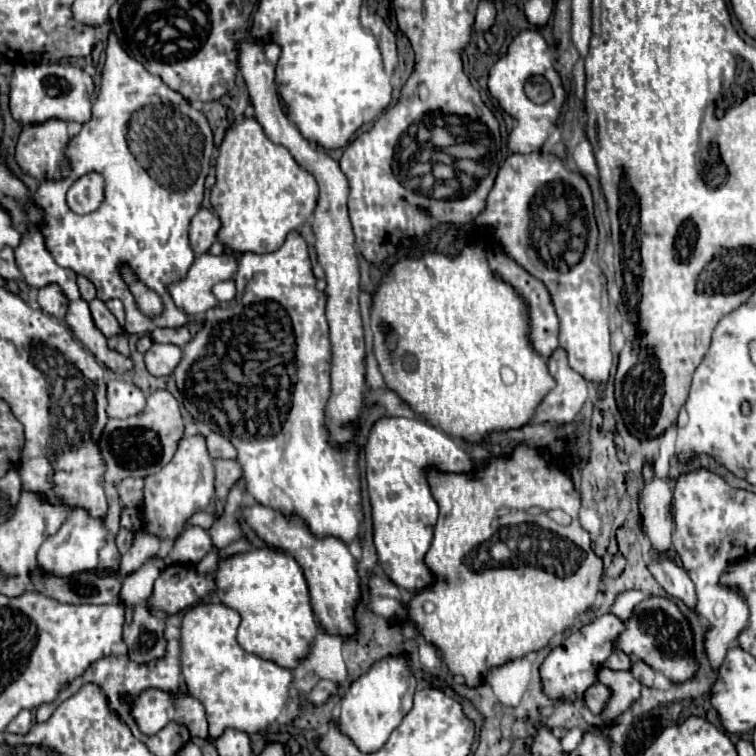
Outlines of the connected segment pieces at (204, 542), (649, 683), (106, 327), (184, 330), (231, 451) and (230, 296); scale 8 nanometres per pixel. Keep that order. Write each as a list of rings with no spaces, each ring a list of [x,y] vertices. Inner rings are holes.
[[[186,527],[174,541],[172,551],[164,559],[170,563],[190,563],[196,565],[208,551],[212,549],[212,541],[206,529],[202,527]]]
[[[636,659],[636,663],[632,665],[632,675],[634,675],[644,687],[654,687],[654,669],[648,667],[644,661]]]
[[[100,299],[90,301],[90,313],[92,313],[94,325],[100,329],[100,333],[104,337],[116,337],[116,335],[126,333],[124,327],[116,321],[116,317],[108,311],[108,307],[104,305],[104,301],[100,301]]]
[[[158,327],[150,335],[152,335],[154,343],[174,343],[178,347],[184,347],[192,339],[188,327],[176,327],[176,329],[160,329]]]
[[[210,433],[206,437],[206,443],[208,443],[208,453],[210,457],[214,459],[236,459],[236,447],[220,433]]]
[[[222,281],[218,283],[212,293],[216,295],[216,299],[220,303],[228,303],[228,301],[234,301],[236,299],[236,287],[234,287],[234,281]]]

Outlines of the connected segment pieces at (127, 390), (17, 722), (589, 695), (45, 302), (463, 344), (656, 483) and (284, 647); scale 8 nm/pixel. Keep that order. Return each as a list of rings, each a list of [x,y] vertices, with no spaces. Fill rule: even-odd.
[[[110,379],[108,381],[108,415],[126,419],[146,405],[146,395],[130,379]]]
[[[20,711],[12,721],[10,725],[6,727],[8,733],[18,733],[18,735],[24,735],[28,733],[32,727],[32,713],[30,711]]]
[[[596,681],[588,691],[586,691],[586,695],[584,695],[584,703],[586,703],[586,707],[592,711],[592,713],[602,713],[604,711],[604,705],[610,701],[610,697],[612,697],[612,691],[606,687],[606,685],[602,685],[600,681]]]
[[[46,285],[38,291],[38,305],[42,307],[42,311],[62,321],[68,311],[68,297],[58,285]]]
[[[466,245],[456,259],[448,259],[444,253],[432,253],[432,255],[420,257],[420,259],[400,259],[392,267],[392,273],[384,279],[384,283],[376,289],[376,293],[372,297],[370,329],[372,329],[372,335],[374,335],[374,353],[376,353],[380,373],[384,377],[386,387],[396,391],[402,397],[402,401],[406,401],[410,405],[412,411],[422,415],[434,427],[440,427],[444,433],[466,439],[470,443],[480,443],[486,437],[488,431],[506,431],[506,429],[516,429],[520,425],[526,425],[530,421],[536,405],[556,385],[554,379],[548,373],[546,359],[530,347],[530,341],[528,341],[528,329],[530,327],[528,327],[528,313],[526,313],[524,301],[518,297],[518,293],[508,283],[504,283],[502,279],[498,279],[490,271],[484,247]]]
[[[644,463],[642,469],[644,489],[640,493],[642,503],[642,521],[646,525],[646,533],[650,545],[658,553],[666,553],[670,549],[670,533],[672,533],[672,489],[666,479],[660,479],[650,463]]]
[[[268,547],[252,549],[220,561],[214,581],[220,601],[226,607],[236,609],[242,617],[238,643],[248,653],[276,661],[276,665],[286,669],[296,669],[300,661],[310,655],[318,625],[314,621],[304,573],[292,555]]]

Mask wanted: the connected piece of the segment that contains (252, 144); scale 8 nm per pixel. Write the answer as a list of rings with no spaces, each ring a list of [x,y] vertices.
[[[244,117],[226,129],[216,159],[216,185],[210,203],[222,221],[218,237],[230,251],[268,253],[278,249],[286,235],[312,215],[316,201],[314,175],[302,169],[286,147],[272,143],[256,117]]]

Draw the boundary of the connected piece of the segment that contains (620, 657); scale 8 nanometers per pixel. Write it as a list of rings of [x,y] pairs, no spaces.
[[[614,649],[610,659],[604,663],[608,669],[630,669],[630,657],[620,649]]]

